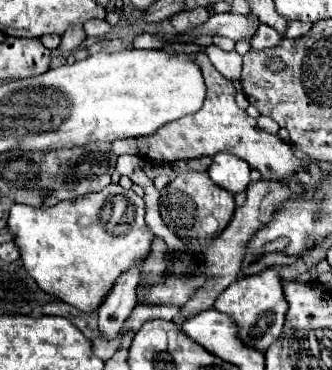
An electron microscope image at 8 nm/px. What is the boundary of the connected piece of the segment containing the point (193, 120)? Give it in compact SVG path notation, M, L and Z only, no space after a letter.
M196 53L194 61L198 63L204 81L206 81L206 99L200 111L180 117L172 123L160 127L154 135L136 137L138 155L150 163L172 163L180 159L196 159L204 155L216 155L218 151L228 151L240 159L244 159L250 167L262 173L262 179L290 181L290 177L306 167L306 161L296 159L292 147L284 143L278 135L270 135L256 125L256 119L250 117L244 109L240 109L234 101L236 89L232 81L220 75L210 63L206 53Z

